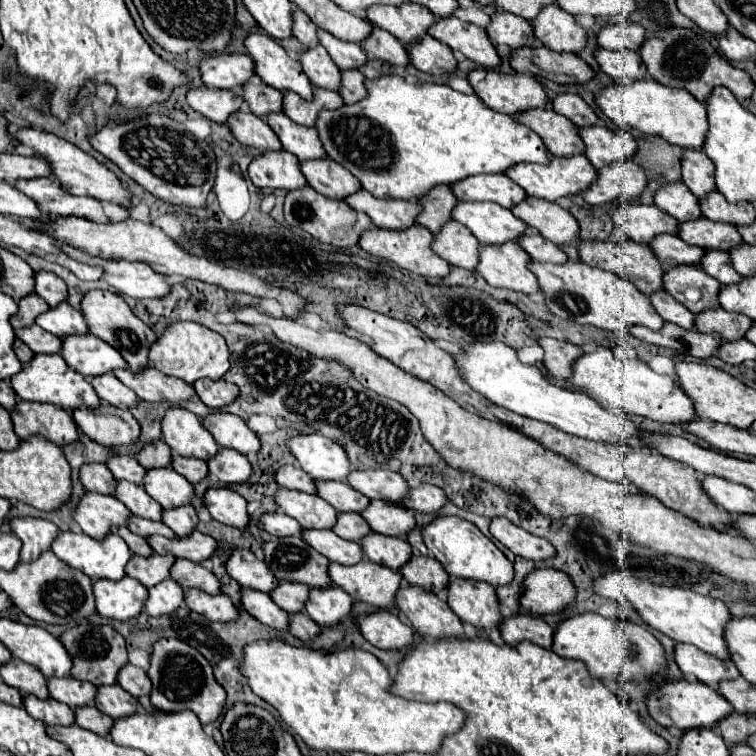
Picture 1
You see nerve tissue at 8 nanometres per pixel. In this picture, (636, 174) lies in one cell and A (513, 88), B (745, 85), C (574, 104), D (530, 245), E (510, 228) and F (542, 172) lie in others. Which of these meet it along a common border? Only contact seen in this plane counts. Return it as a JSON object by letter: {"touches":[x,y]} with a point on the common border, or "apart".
{"A":"apart","B":"apart","C":"apart","D":"apart","E":"apart","F":{"touches":[592,183]}}

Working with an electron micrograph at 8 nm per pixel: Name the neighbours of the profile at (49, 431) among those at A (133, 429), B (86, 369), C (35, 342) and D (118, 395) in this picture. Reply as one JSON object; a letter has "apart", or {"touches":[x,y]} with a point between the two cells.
{"A":{"touches":[76,424]},"B":"apart","C":"apart","D":"apart"}

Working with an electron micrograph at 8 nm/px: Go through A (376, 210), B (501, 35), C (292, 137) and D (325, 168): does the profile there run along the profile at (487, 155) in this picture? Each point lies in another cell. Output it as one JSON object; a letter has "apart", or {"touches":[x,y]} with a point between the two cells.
{"A":{"touches":[388,198]},"B":"apart","C":{"touches":[321,141]},"D":{"touches":[346,170]}}

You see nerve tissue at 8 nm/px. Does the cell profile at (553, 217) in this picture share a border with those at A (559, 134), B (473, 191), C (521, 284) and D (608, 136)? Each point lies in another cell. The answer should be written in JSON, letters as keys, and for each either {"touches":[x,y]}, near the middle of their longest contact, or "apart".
{"A":"apart","B":{"touches":[518,203]},"C":"apart","D":"apart"}

